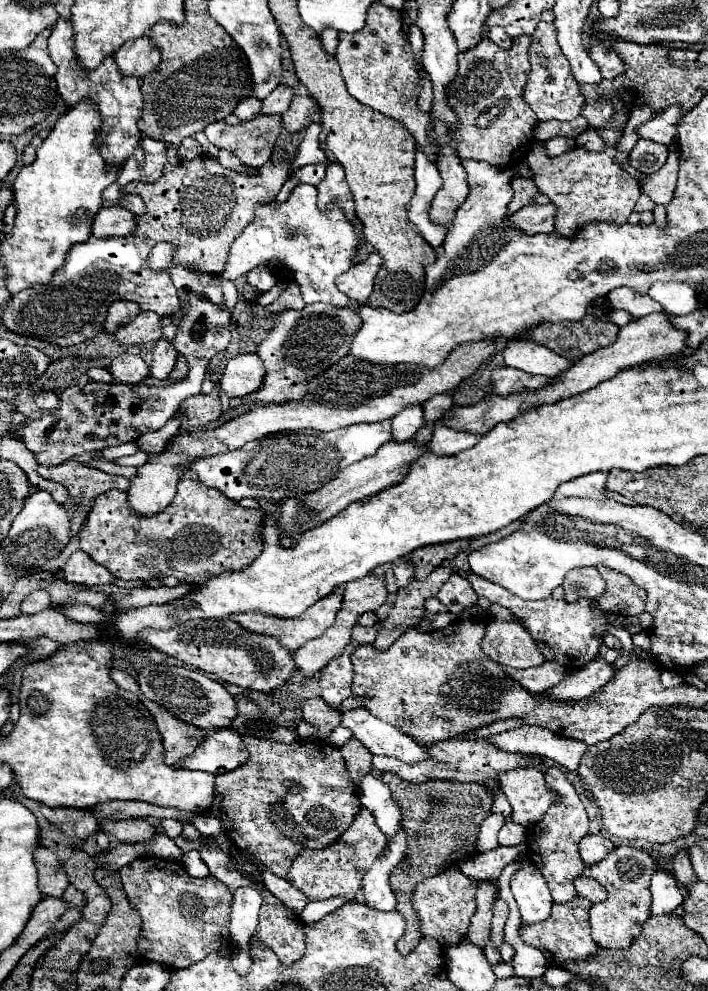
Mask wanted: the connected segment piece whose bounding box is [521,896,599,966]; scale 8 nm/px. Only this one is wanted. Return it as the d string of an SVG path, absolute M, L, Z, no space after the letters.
M577 896L571 902L565 904L553 904L551 908L551 916L543 922L537 922L529 928L521 930L521 938L531 944L537 946L541 952L545 952L545 958L549 962L549 966L559 966L565 960L585 960L587 956L591 956L593 952L597 952L597 942L591 940L591 930L589 930L589 908L591 902Z

